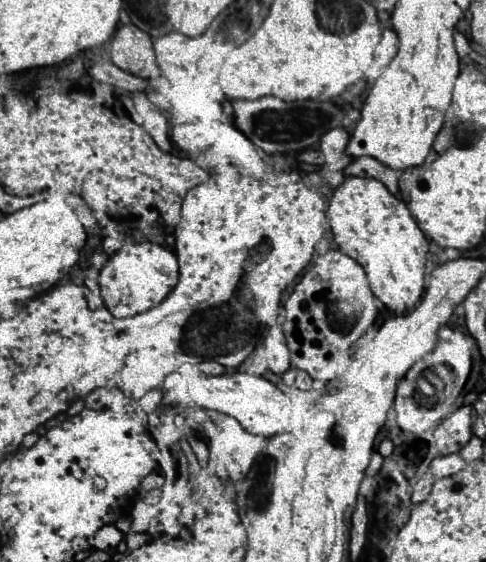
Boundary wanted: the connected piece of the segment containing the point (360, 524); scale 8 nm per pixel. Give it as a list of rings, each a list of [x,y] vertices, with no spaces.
[[[360,495],[358,507],[350,519],[350,531],[366,531],[366,523],[368,523],[368,517],[366,517],[366,507],[364,507],[364,497]]]

